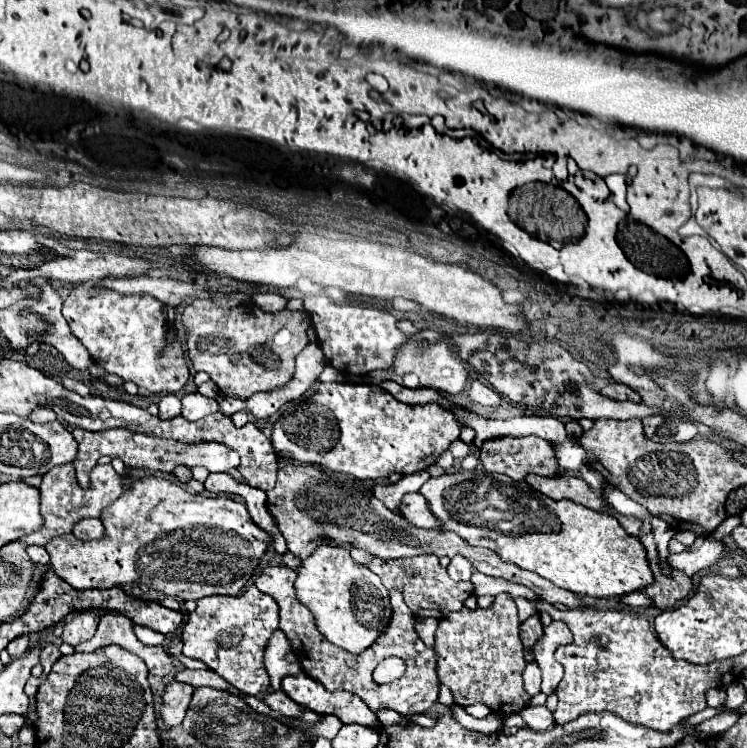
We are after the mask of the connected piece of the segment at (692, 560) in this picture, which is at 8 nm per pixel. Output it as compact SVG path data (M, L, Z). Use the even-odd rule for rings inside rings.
M712 535L698 537L686 551L670 554L668 565L676 571L682 571L684 575L692 577L694 573L718 563L724 557L724 545L722 541L716 541Z

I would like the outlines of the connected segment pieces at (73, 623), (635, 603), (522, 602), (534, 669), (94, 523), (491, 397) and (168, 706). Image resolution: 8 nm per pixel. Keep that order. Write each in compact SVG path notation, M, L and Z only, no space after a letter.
M82 611L76 617L72 617L64 625L64 633L62 633L64 643L76 647L76 643L92 639L96 625L98 625L98 619L100 619L100 613L96 613L96 611Z
M636 591L636 593L630 593L630 595L624 595L622 601L626 605L632 605L632 607L652 607L652 599L648 599L648 595Z
M518 597L518 599L514 599L514 603L516 603L516 609L518 609L518 617L520 617L520 621L526 621L528 617L540 613L536 601L530 601L530 599L524 599L524 597Z
M534 661L528 663L526 669L524 669L524 689L530 695L538 695L540 693L540 669L538 669L538 665Z
M82 519L74 525L72 535L82 539L82 541L90 541L90 539L100 539L104 535L104 525L100 519Z
M474 379L470 385L470 399L480 403L480 405L490 405L490 407L498 407L500 405L500 395L488 387L486 383Z
M170 681L166 685L166 693L162 699L162 719L166 725L180 725L186 711L188 711L188 703L192 699L194 687L180 683L180 681Z

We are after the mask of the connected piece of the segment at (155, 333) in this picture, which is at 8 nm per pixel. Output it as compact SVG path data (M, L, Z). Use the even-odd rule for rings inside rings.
M76 285L72 293L64 301L64 319L68 321L72 333L82 341L82 345L92 355L94 363L102 365L106 373L122 375L124 381L134 381L140 387L140 395L154 395L154 393L176 393L180 391L188 377L190 377L190 365L182 351L182 345L178 339L170 341L170 355L166 351L166 313L164 305L152 297L152 295L122 295L118 291L110 291L106 287L94 285Z

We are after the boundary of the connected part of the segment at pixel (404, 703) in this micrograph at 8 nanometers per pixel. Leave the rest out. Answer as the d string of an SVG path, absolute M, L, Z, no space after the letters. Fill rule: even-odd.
M272 565L272 567L262 569L262 573L256 577L254 585L262 593L274 597L274 601L278 603L278 607L280 607L280 629L286 633L288 641L292 643L292 651L294 651L296 659L300 661L300 665L304 667L306 675L320 681L324 685L324 689L328 689L328 691L340 691L342 689L342 691L356 693L374 713L378 709L394 709L402 715L408 715L408 713L412 715L412 713L424 713L428 707L432 707L436 703L438 691L440 691L440 683L438 683L438 677L436 677L438 655L432 647L426 647L422 643L422 639L418 637L418 633L414 629L416 617L412 615L412 611L404 603L400 591L390 591L392 617L390 617L384 633L366 651L362 651L360 655L354 655L354 653L348 653L348 651L332 645L316 629L314 615L296 597L294 581L296 581L294 569ZM386 657L404 659L406 671L398 681L394 681L390 685L378 685L378 683L372 681L372 671Z

